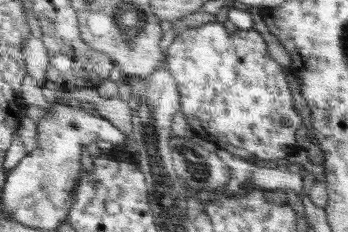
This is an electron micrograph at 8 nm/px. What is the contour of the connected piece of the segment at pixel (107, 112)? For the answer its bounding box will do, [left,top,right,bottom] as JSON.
[66,87,133,135]

